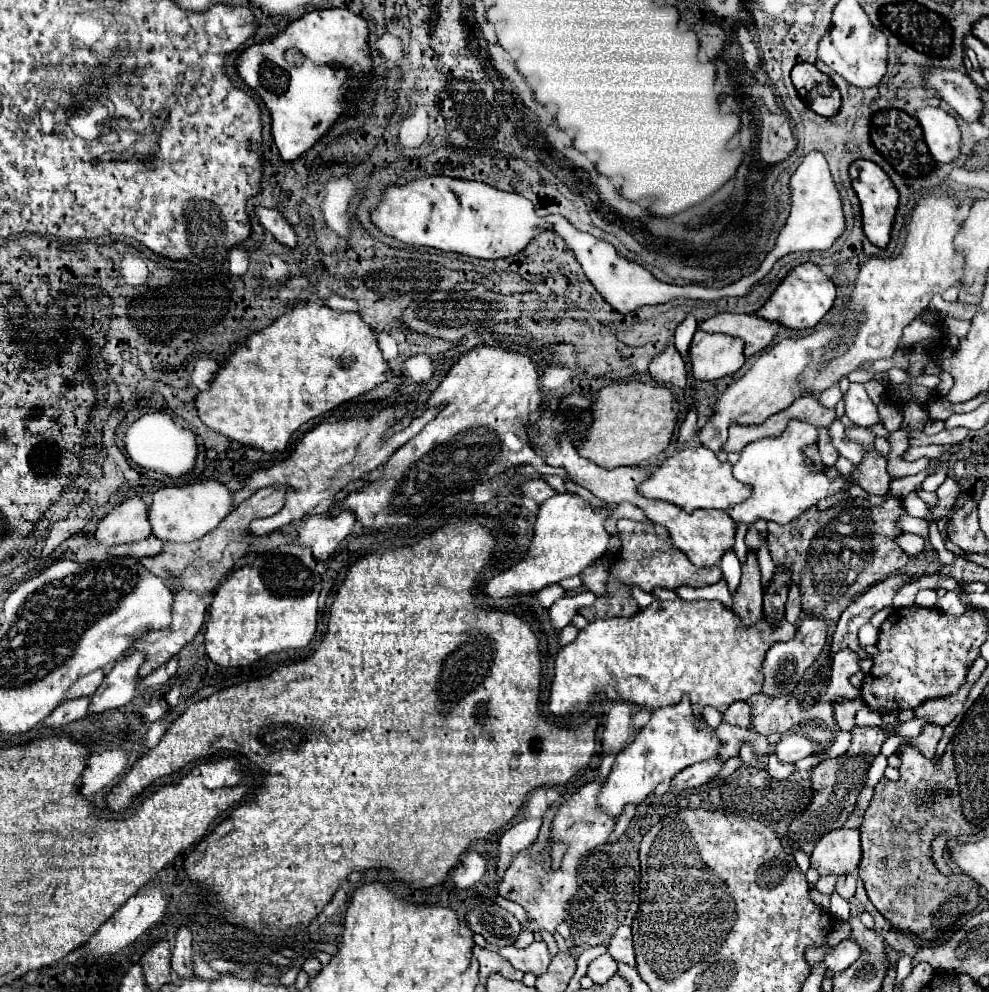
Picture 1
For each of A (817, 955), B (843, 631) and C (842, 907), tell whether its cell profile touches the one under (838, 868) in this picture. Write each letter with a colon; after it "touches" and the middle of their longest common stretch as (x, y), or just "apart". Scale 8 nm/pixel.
A: apart
B: apart
C: apart

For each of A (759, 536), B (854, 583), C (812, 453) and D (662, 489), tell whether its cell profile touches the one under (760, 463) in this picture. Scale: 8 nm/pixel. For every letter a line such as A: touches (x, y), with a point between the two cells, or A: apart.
A: touches (758, 520)
B: touches (793, 519)
C: touches (807, 461)
D: touches (742, 483)

